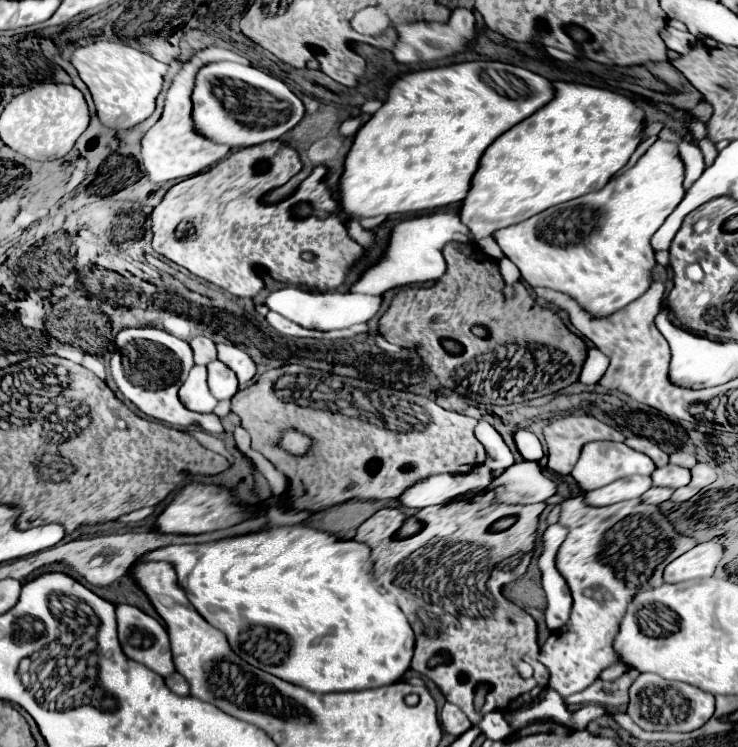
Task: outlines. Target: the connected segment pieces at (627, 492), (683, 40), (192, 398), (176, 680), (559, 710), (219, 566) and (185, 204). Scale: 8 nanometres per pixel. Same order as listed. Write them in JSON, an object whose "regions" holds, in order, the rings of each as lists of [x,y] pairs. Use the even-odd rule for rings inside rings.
{"regions":[[[[628,476],[622,480],[616,480],[608,486],[602,486],[598,490],[586,492],[584,502],[590,506],[606,506],[606,504],[616,504],[632,498],[640,498],[646,490],[652,488],[652,478],[650,476]]],[[[666,26],[662,32],[660,32],[664,44],[668,50],[674,50],[678,54],[686,54],[690,50],[690,40],[688,38],[694,38],[690,32],[680,32],[676,28],[670,28]]],[[[194,366],[188,380],[180,388],[180,400],[188,410],[194,412],[214,412],[218,400],[210,394],[206,384],[206,368]]],[[[174,672],[174,674],[166,676],[164,680],[166,680],[166,686],[168,686],[174,694],[180,694],[180,696],[186,696],[186,694],[188,694],[188,682],[186,682],[186,678],[182,678],[182,674]]],[[[552,688],[544,690],[542,696],[538,696],[526,708],[510,712],[510,728],[512,730],[524,728],[532,722],[558,722],[558,724],[570,726],[572,724],[570,720],[572,720],[572,716],[564,704],[564,698]]],[[[278,502],[266,516],[270,524],[260,532],[206,544],[162,546],[142,554],[137,561],[172,562],[194,608],[228,636],[240,658],[264,672],[320,694],[358,692],[398,682],[410,668],[416,640],[396,598],[374,584],[368,570],[370,548],[304,526],[306,512],[286,510]]],[[[278,140],[232,152],[208,172],[190,176],[166,192],[164,200],[152,210],[150,216],[154,250],[174,264],[186,268],[200,280],[206,280],[240,298],[254,298],[264,288],[262,274],[268,274],[276,282],[306,290],[336,290],[344,284],[348,270],[356,264],[356,260],[364,256],[364,250],[354,244],[354,240],[348,236],[346,224],[338,218],[336,202],[332,200],[332,194],[324,182],[326,168],[314,168],[292,196],[280,202],[268,200],[270,190],[284,186],[302,168],[304,166],[298,152],[282,146]],[[306,252],[314,254],[314,258],[302,258]]]]}

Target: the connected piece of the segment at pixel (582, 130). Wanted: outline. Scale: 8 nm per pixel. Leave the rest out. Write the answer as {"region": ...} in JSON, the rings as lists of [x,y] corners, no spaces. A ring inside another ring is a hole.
{"region":[[[564,80],[552,82],[552,88],[552,102],[498,136],[482,154],[480,166],[472,176],[472,186],[460,208],[462,224],[466,224],[476,238],[490,236],[494,230],[518,224],[550,206],[574,200],[592,190],[600,190],[602,186],[606,186],[610,176],[626,166],[636,146],[646,136],[658,134],[658,130],[662,128],[660,122],[646,124],[644,110],[624,94]]]}

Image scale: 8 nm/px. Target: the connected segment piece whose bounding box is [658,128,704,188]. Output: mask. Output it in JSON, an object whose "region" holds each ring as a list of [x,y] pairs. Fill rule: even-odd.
{"region":[[[662,128],[662,132],[658,134],[662,140],[668,140],[668,142],[674,142],[678,148],[680,148],[680,156],[684,160],[684,166],[686,166],[686,178],[684,178],[684,186],[690,188],[694,184],[694,180],[702,174],[704,170],[704,156],[700,152],[700,148],[694,144],[694,142],[688,142],[684,140],[678,132],[674,132],[672,128]]]}

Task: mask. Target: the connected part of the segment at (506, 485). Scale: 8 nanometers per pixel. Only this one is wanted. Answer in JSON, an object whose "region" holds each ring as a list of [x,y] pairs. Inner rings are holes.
{"region":[[[518,462],[492,480],[494,504],[538,504],[558,492],[556,482],[542,476],[538,462]]]}

